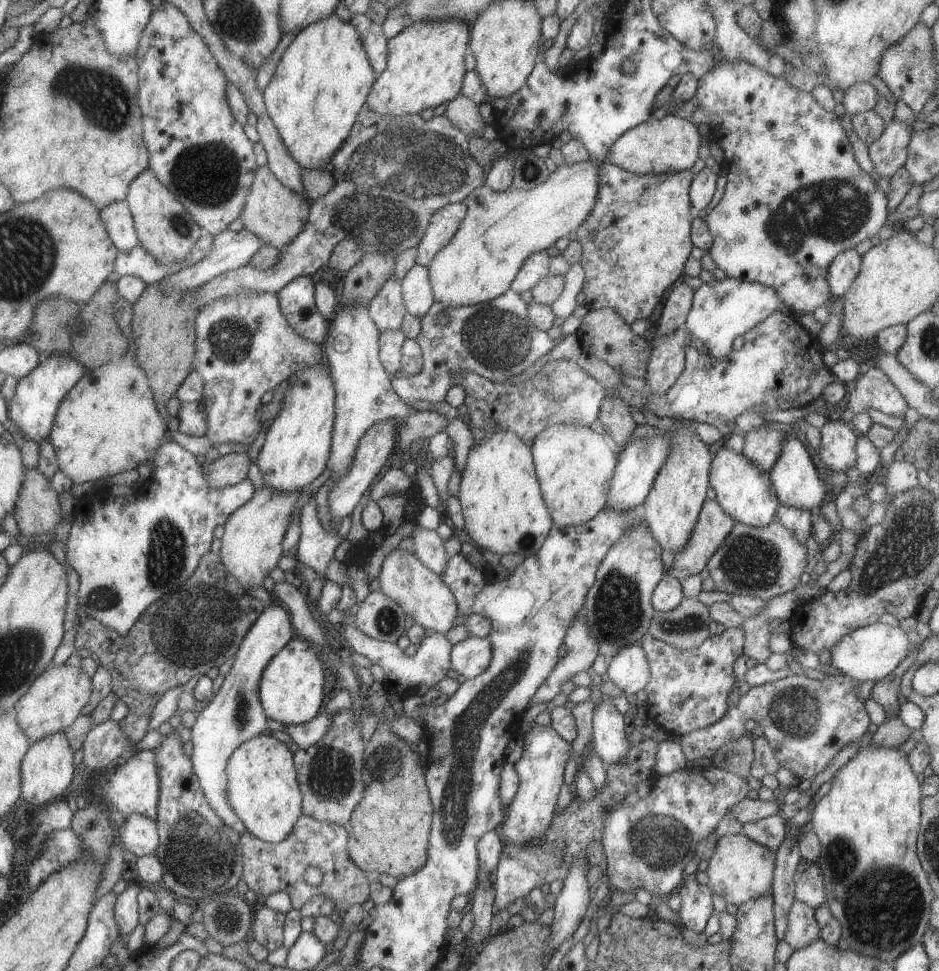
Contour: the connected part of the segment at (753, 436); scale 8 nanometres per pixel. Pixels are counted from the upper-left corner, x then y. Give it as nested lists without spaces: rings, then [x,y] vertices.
[[[768,426],[747,431],[742,454],[761,471],[768,473],[778,460],[787,436],[788,434],[771,430]]]

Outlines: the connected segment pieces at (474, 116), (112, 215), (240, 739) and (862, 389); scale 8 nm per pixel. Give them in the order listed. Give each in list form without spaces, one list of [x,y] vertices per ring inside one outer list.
[[[460,93],[446,106],[445,114],[468,137],[481,134],[481,128],[486,125],[480,118],[479,105]]]
[[[126,200],[111,202],[100,210],[102,220],[119,252],[128,252],[139,242],[135,222]]]
[[[276,600],[269,604],[262,614],[256,617],[250,630],[242,639],[238,652],[234,656],[233,665],[216,696],[196,714],[196,722],[191,728],[193,742],[191,761],[200,786],[219,819],[240,835],[246,828],[227,797],[228,779],[225,771],[227,762],[240,744],[256,735],[269,732],[266,726],[267,716],[259,697],[261,676],[271,658],[276,656],[276,653],[280,652],[295,636],[289,610]]]
[[[870,367],[858,382],[850,386],[848,406],[854,416],[866,409],[876,409],[887,415],[904,415],[909,408],[902,393],[878,367]]]

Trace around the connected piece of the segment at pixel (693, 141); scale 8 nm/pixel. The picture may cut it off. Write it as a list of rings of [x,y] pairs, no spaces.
[[[668,113],[664,118],[650,117],[628,129],[610,147],[607,160],[637,175],[663,175],[692,168],[698,158],[699,146],[700,133],[697,125]]]

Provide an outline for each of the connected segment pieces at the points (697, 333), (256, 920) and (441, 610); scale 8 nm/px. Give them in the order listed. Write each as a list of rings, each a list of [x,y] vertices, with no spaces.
[[[734,277],[704,283],[693,294],[685,330],[692,337],[700,338],[708,347],[709,353],[716,358],[726,358],[732,350],[732,342],[766,320],[768,316],[785,306],[781,296],[765,284],[741,281]]]
[[[266,905],[255,908],[251,935],[271,953],[283,946],[285,914],[272,910]]]
[[[392,549],[378,575],[380,591],[396,601],[414,622],[430,632],[446,634],[453,628],[459,614],[456,599],[452,591],[444,584],[441,575],[432,572],[412,551]]]

